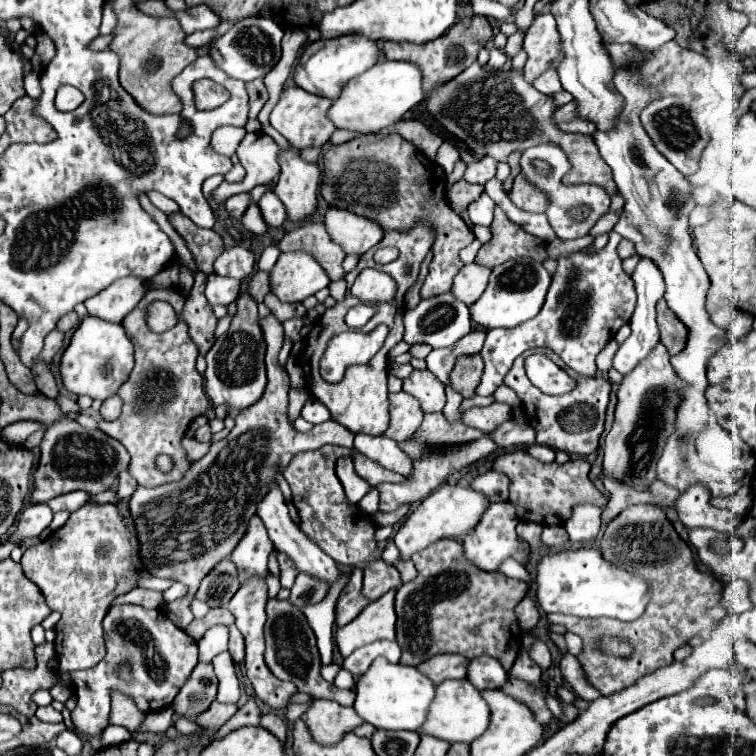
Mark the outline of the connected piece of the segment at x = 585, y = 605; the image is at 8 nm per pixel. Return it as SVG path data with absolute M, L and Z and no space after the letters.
M592 544L542 554L536 562L534 582L536 602L544 612L560 612L580 618L610 616L624 622L636 620L644 614L650 594L648 584L640 576L604 560L598 548Z

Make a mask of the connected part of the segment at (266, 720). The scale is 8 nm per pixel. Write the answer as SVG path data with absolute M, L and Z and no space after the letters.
M264 714L262 720L260 720L260 726L266 728L268 732L272 732L278 740L284 740L286 738L286 720L282 716L276 716L276 714Z

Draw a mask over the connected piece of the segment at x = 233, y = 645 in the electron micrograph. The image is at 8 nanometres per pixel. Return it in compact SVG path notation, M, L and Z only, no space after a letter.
M230 626L228 652L230 652L234 664L240 664L244 660L244 638L242 638L242 634L240 634L240 630L236 626Z

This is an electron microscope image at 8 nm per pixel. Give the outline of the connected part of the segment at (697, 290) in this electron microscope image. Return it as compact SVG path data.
M618 70L614 76L614 84L620 94L626 98L624 112L618 118L618 128L612 132L596 130L592 136L600 150L600 156L614 172L614 182L624 196L624 212L614 226L614 230L634 242L636 254L646 256L656 262L666 280L666 304L668 308L686 324L690 336L686 340L686 348L672 356L670 362L682 380L686 380L686 396L682 396L682 408L678 408L678 434L666 440L662 454L656 460L656 480L676 488L678 492L688 490L692 484L698 484L698 454L694 448L694 440L702 430L702 420L708 416L708 404L704 398L708 380L706 366L712 354L728 344L726 330L718 328L708 312L706 312L706 294L710 288L710 278L696 256L692 236L688 234L688 214L692 212L692 184L654 148L652 140L646 136L640 112L642 108L658 98L658 92L650 88L642 76L632 74L628 70Z

